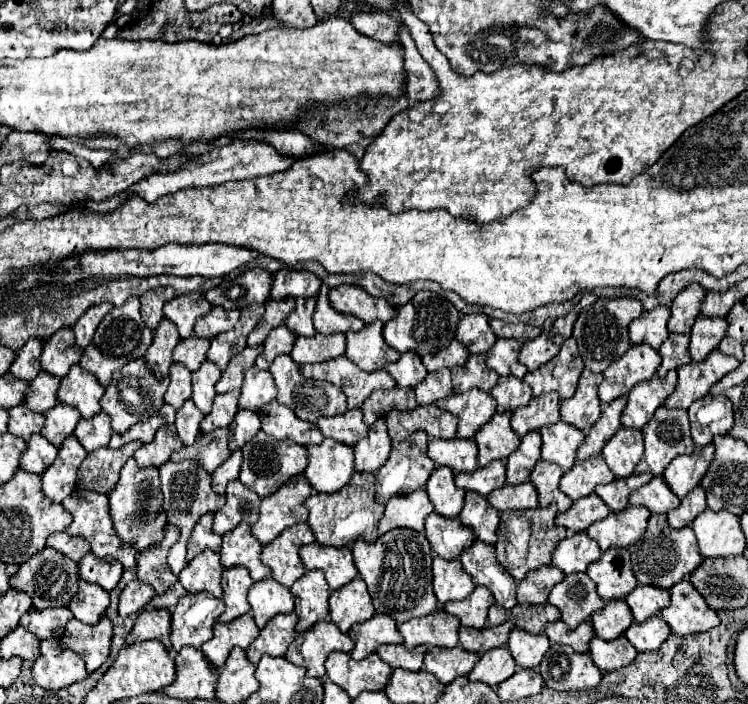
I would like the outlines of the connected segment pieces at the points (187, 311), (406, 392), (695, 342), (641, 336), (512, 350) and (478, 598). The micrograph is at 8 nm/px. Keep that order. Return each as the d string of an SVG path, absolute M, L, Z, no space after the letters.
M201 292L177 296L171 302L167 302L163 308L165 318L169 318L179 328L181 338L189 338L193 334L193 326L197 318L201 318L209 310L211 310L211 304L205 300Z
M393 388L393 390L377 390L375 394L371 394L361 410L363 410L363 422L367 426L371 426L377 418L385 416L391 410L405 410L411 412L413 408L417 408L415 402L415 390L413 388Z
M699 314L691 328L691 344L689 354L693 360L705 360L711 350L719 346L727 330L725 318L709 318Z
M657 306L637 320L629 324L629 338L631 344L649 344L655 350L667 340L667 320L669 320L669 308L667 306Z
M499 338L493 348L485 354L487 356L487 368L495 370L499 376L513 374L517 378L523 378L527 374L527 368L517 360L521 350L521 344L517 340Z
M477 586L465 600L447 602L443 606L443 610L453 614L453 616L457 616L461 620L461 626L469 626L469 628L481 630L485 626L487 612L489 612L489 608L493 604L495 604L495 598L491 596L491 592L487 588Z

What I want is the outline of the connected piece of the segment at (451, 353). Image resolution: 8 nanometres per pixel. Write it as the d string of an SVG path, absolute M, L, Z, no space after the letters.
M451 340L451 344L445 350L437 352L437 354L425 354L423 364L425 364L427 372L437 372L439 368L463 366L467 356L469 356L467 348L459 340Z

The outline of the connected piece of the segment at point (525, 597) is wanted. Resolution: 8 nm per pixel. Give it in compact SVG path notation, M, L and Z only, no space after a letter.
M543 566L525 576L517 588L519 604L545 604L551 588L563 580L563 572L555 566Z

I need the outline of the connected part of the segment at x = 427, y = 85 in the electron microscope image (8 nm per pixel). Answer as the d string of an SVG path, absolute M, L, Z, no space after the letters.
M402 24L399 32L403 45L403 66L407 74L405 96L413 102L427 102L439 94L439 82L435 72L425 64L421 54L415 48L415 42L405 25Z

